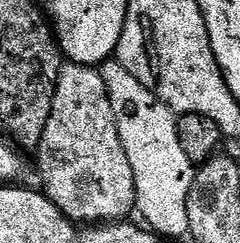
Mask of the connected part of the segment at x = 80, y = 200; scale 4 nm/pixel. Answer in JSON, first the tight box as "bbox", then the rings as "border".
{"bbox":[38,66,136,226],"border":[[[68,66],[61,71],[50,122],[46,124],[38,155],[40,172],[44,175],[43,191],[53,206],[69,220],[96,226],[101,222],[124,222],[129,219],[128,215],[133,215],[136,207],[134,170],[126,158],[122,138],[118,138],[118,126],[114,122],[114,110],[110,106],[106,82],[95,67]]]}

